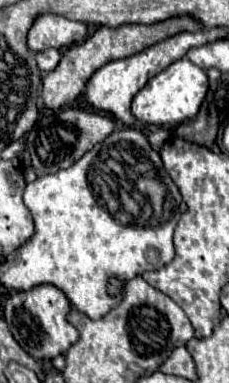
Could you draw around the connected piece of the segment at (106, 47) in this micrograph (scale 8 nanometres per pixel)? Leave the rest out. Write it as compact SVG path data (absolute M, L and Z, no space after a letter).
M180 16L180 18L168 18L164 22L156 22L156 24L120 24L116 28L108 28L108 26L100 26L90 38L86 38L82 44L76 44L76 46L70 46L62 52L62 60L60 64L46 74L46 78L42 80L42 90L40 90L40 98L44 100L46 108L52 108L52 110L58 110L70 102L74 102L86 88L86 82L90 80L90 76L102 68L104 64L112 62L112 60L120 60L120 58L126 58L126 56L132 56L148 46L154 46L178 32L194 32L194 30L200 30L202 24L196 22L194 18L190 16Z

